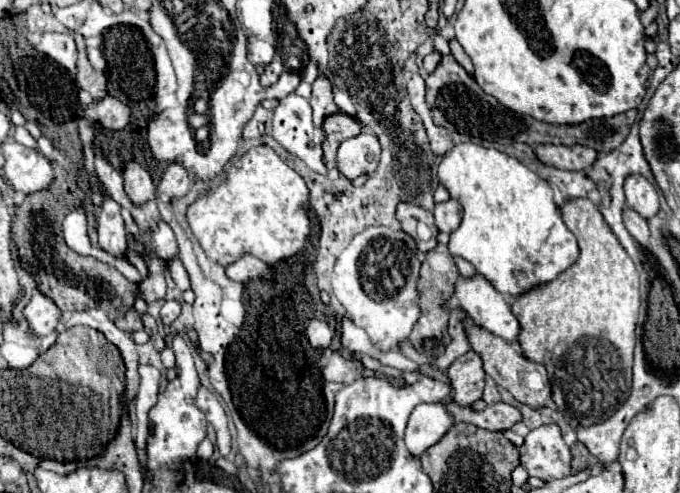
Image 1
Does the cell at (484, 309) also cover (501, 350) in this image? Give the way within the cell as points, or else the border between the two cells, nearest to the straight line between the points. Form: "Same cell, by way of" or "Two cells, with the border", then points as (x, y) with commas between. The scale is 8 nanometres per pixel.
Two cells, with the border (468, 318), (471, 318), (471, 321), (477, 327), (482, 327), (510, 343)

